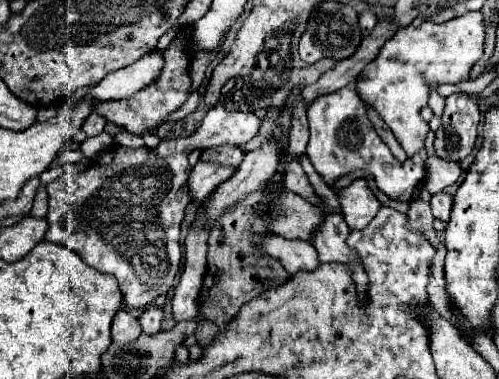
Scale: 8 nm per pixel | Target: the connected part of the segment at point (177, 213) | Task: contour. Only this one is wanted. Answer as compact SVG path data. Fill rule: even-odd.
M219 100L203 118L203 124L191 132L189 136L161 140L155 150L147 148L119 148L117 150L117 166L115 164L91 164L87 170L75 176L61 176L47 184L49 192L49 212L47 222L49 230L45 240L61 242L73 252L77 252L89 266L109 272L117 276L119 288L123 292L125 304L131 308L145 308L157 296L167 294L173 288L179 262L181 262L181 246L179 246L179 230L185 216L185 208L191 202L187 190L189 162L187 154L195 148L219 146L225 142L237 142L239 146L247 144L259 130L261 120L249 112L227 112L223 102Z

